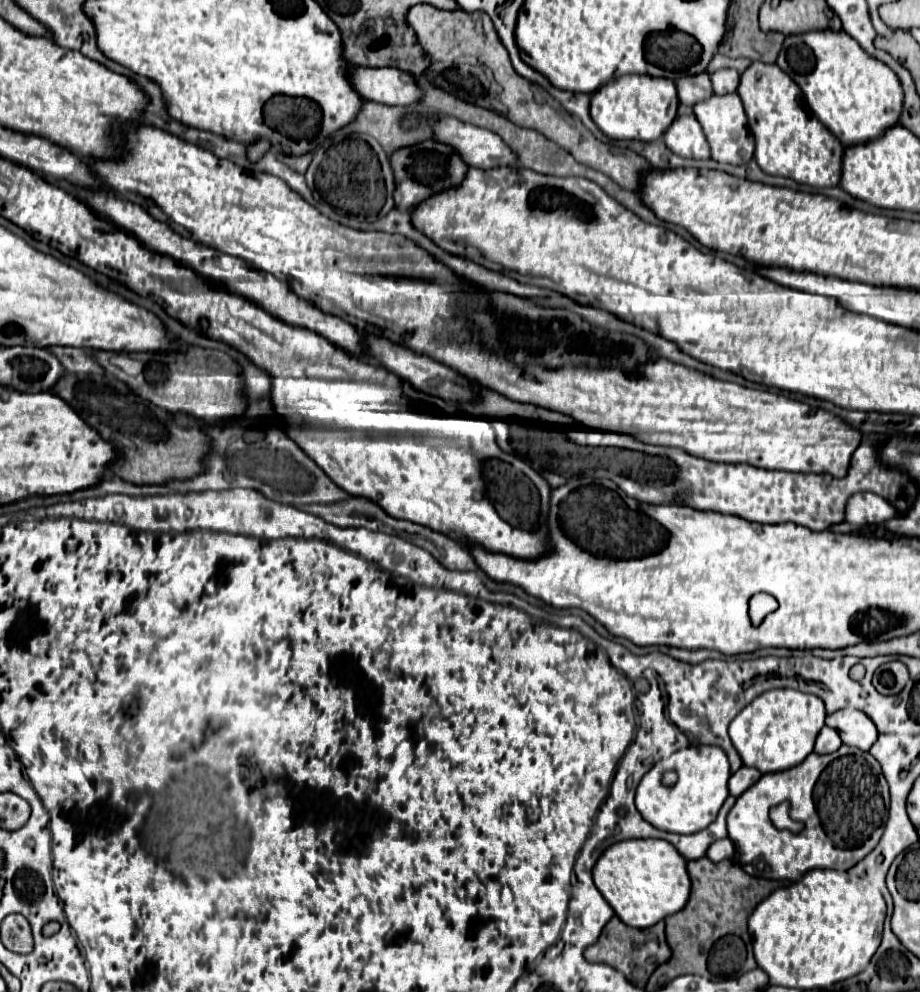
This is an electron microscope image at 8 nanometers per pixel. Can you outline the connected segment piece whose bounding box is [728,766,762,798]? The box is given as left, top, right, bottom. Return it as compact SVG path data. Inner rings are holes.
M742 766L738 772L734 772L728 780L728 790L734 798L738 798L742 792L746 792L762 774L756 770L756 768L748 768L748 766Z

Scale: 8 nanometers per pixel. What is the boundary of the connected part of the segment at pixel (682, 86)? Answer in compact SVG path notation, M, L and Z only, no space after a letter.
M698 74L694 78L682 78L678 82L678 98L686 106L694 106L714 94L708 74Z

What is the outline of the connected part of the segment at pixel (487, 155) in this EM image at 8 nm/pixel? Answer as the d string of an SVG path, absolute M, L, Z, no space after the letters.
M442 116L434 126L434 138L450 142L474 168L500 168L518 164L518 156L490 130L470 126L452 116Z

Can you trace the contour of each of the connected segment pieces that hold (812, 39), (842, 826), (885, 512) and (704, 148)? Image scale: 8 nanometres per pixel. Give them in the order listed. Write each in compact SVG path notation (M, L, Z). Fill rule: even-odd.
M820 30L786 36L776 64L794 78L814 116L846 148L868 144L900 124L904 90L898 76L884 62L866 56L846 32Z
M842 746L840 750L826 756L812 752L802 764L790 768L790 772L786 770L764 774L746 794L742 794L728 814L728 836L736 846L736 854L740 858L742 868L756 878L800 880L808 870L814 868L848 870L858 864L866 854L870 854L880 842L888 818L886 790L888 784L882 776L880 764L870 752L862 752L852 746ZM780 800L788 800L792 804L792 818L804 824L804 830L796 838L772 838L768 810L780 804Z
M858 492L848 498L846 504L846 522L850 524L882 524L892 518L900 518L902 514L882 496L874 492Z
M678 116L664 132L664 142L682 158L710 160L710 146L696 116Z

